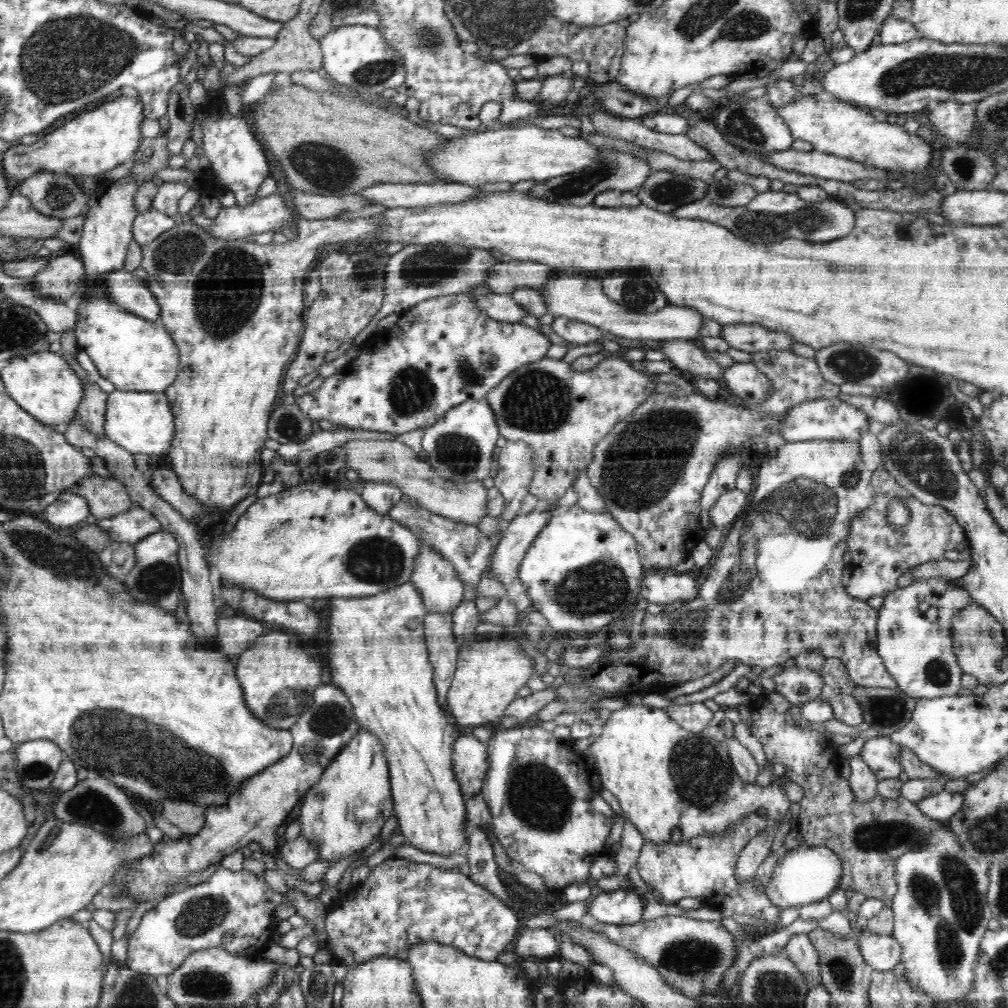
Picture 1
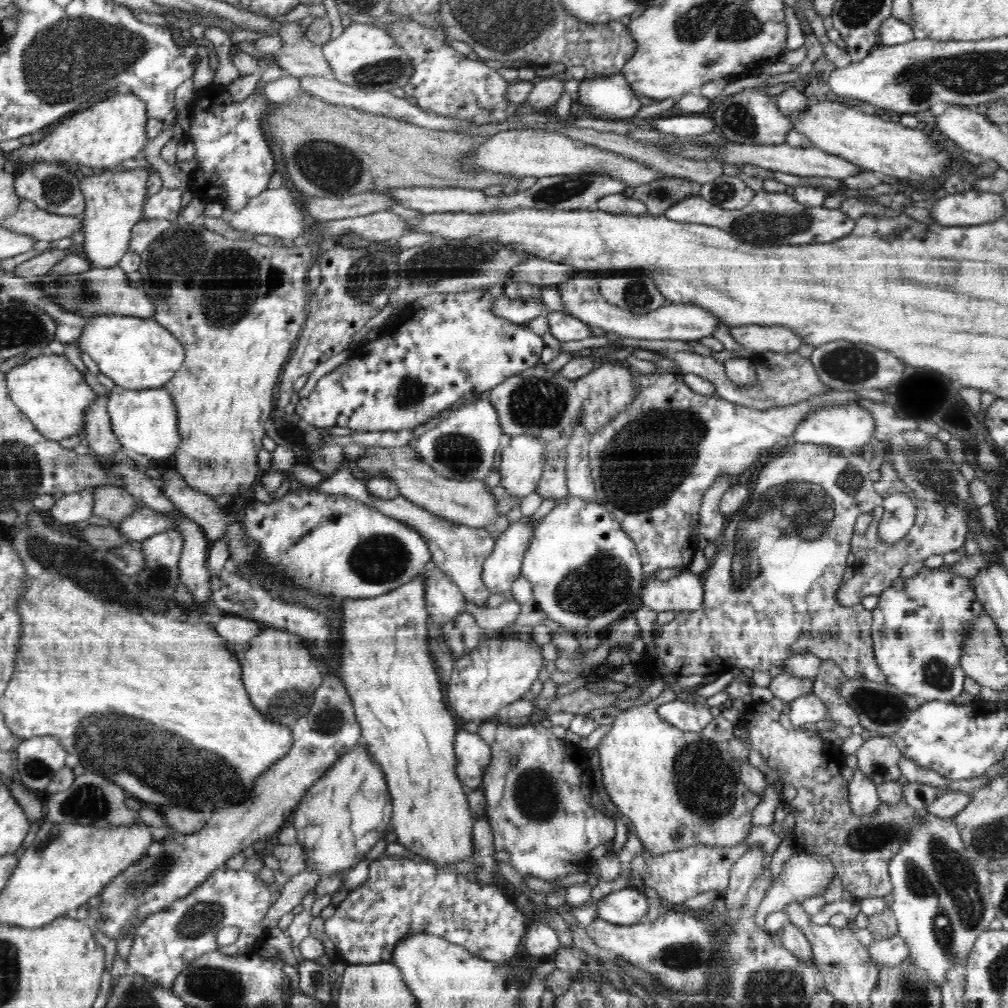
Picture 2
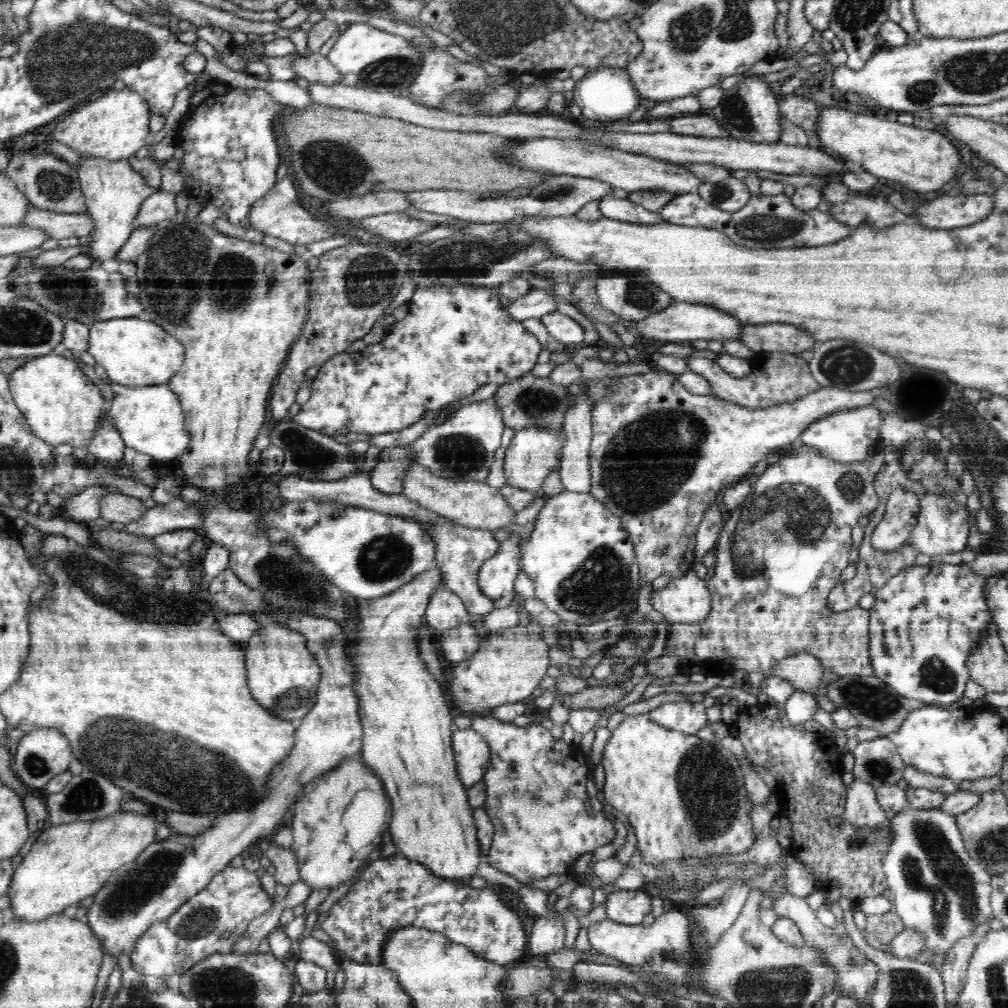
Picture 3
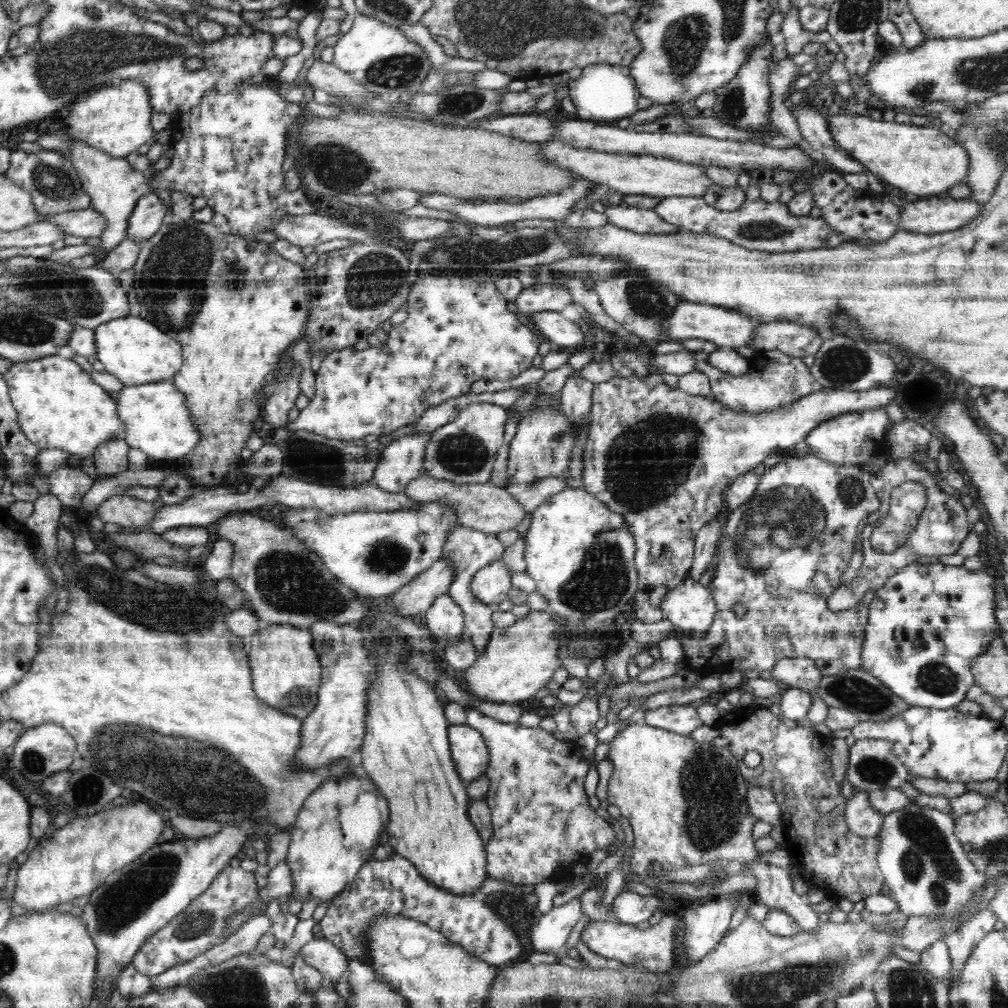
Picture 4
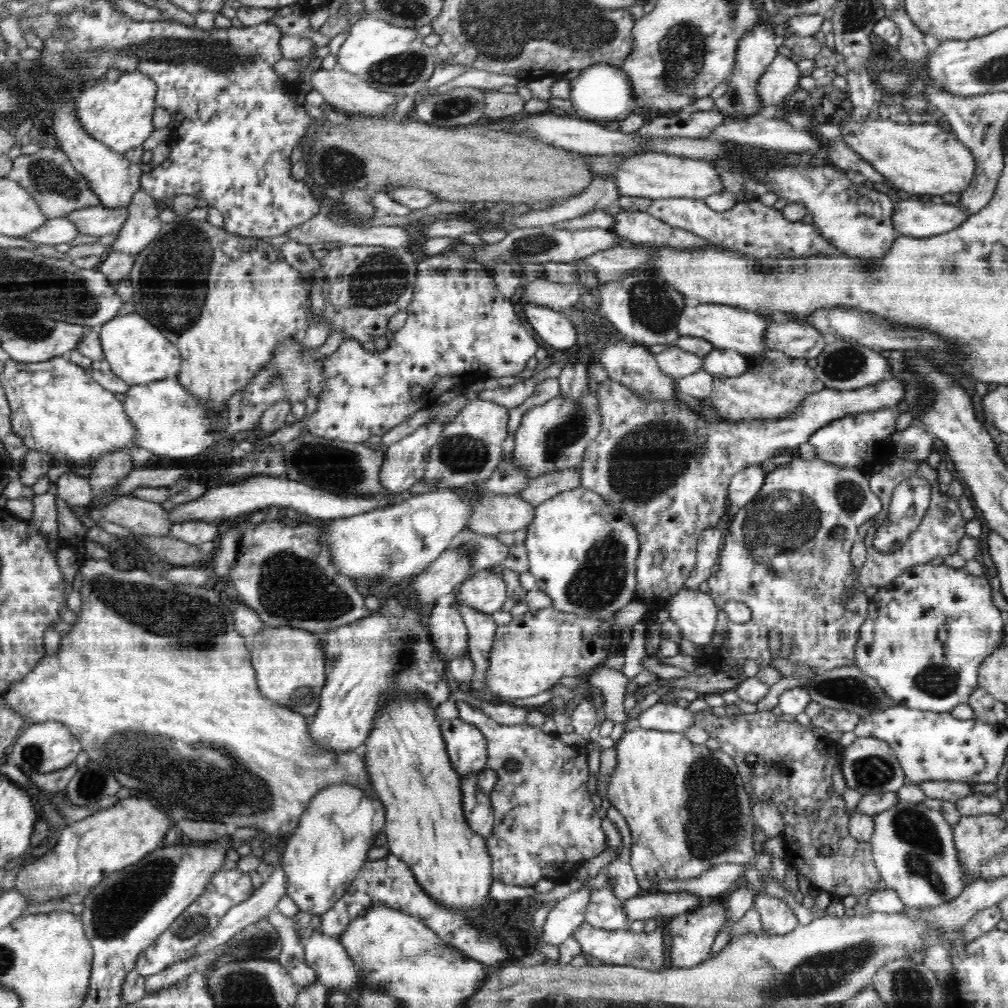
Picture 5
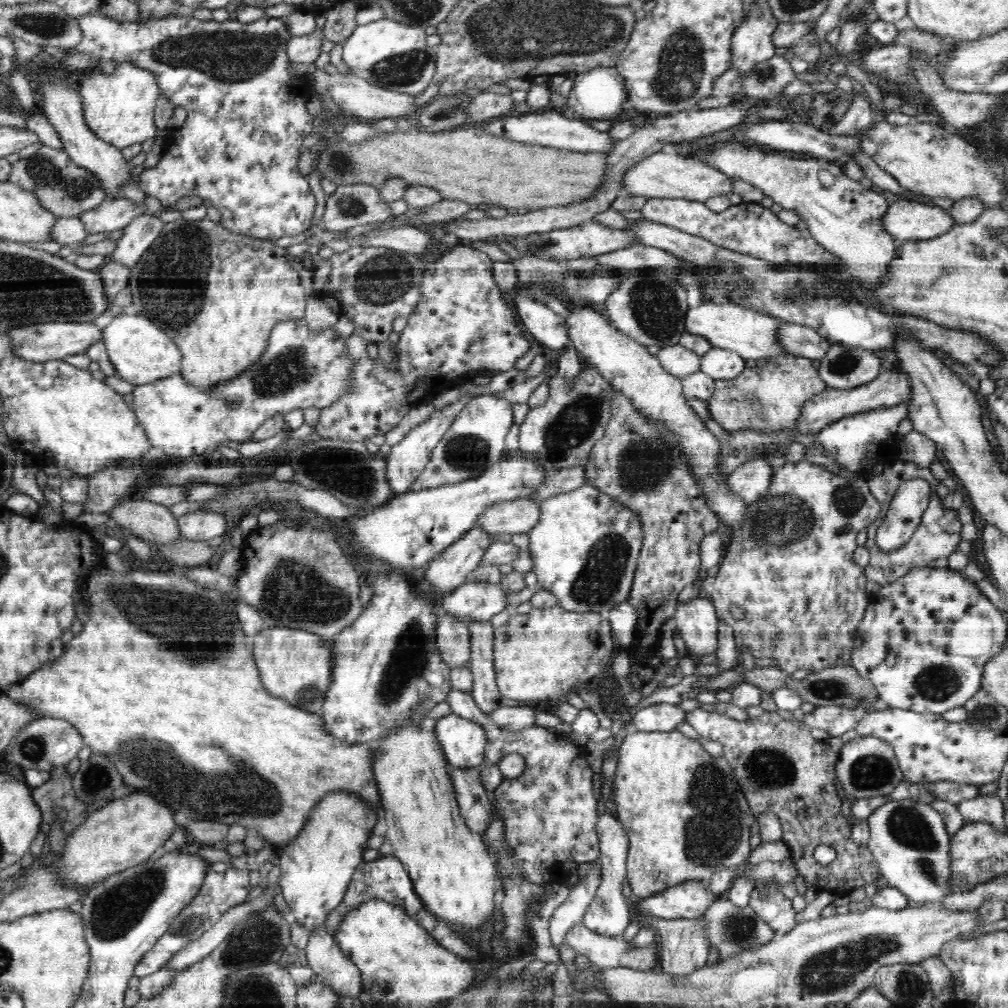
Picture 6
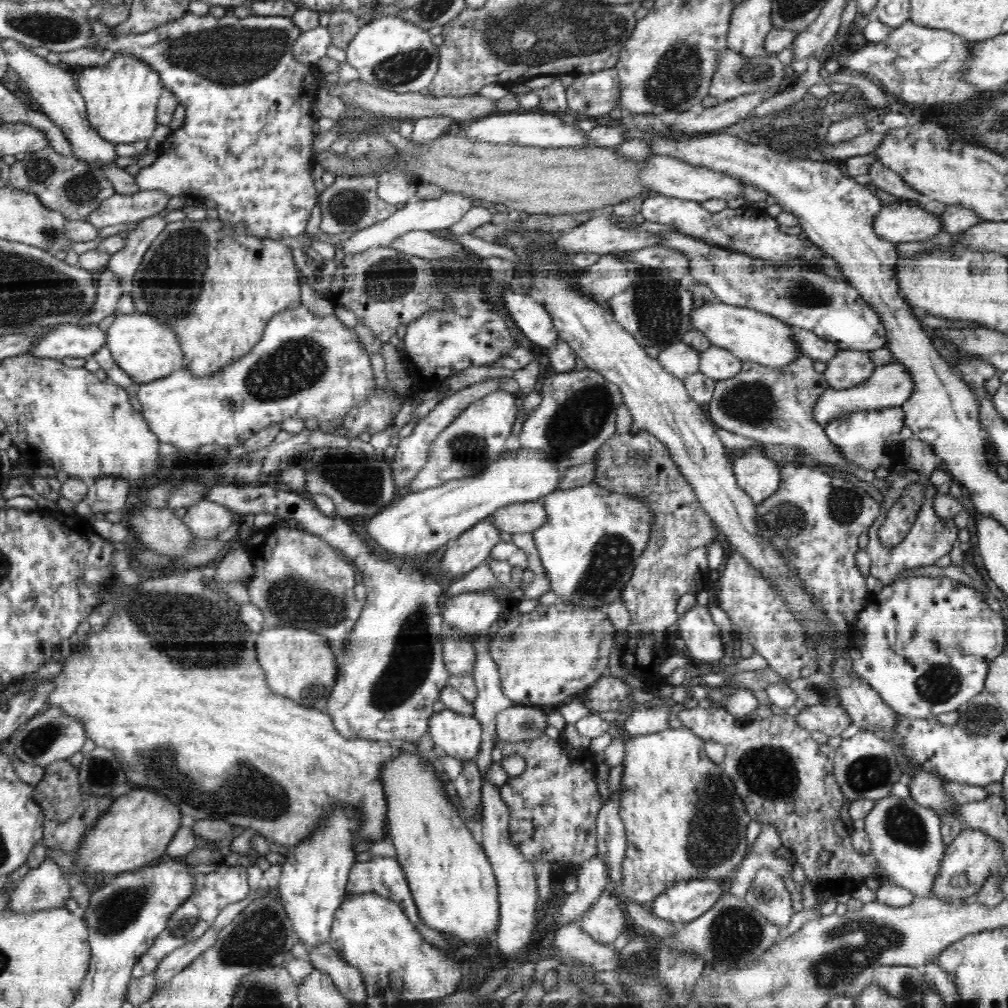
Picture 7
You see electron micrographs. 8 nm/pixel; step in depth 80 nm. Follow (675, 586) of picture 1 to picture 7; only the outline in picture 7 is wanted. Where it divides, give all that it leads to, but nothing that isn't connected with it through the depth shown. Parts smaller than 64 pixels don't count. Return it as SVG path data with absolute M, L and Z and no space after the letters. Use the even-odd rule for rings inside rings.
M696 604L692 610L684 612L676 623L679 636L685 640L688 655L694 662L710 664L724 658L725 646L720 637L720 628L712 621L708 605Z

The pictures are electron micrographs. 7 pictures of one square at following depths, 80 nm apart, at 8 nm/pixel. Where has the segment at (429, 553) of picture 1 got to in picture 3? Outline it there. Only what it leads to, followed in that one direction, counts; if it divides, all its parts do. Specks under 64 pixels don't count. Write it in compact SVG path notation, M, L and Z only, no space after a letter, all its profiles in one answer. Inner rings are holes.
M443 583L428 602L424 624L438 635L444 630L452 630L460 626L460 622L467 622L469 617L462 599L445 588Z

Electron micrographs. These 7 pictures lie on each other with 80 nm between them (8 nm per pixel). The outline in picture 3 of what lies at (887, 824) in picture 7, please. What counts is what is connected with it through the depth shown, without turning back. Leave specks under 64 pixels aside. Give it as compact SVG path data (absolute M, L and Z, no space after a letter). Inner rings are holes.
M908 806L891 815L889 828L893 832L892 840L883 858L882 868L892 892L893 911L900 916L905 930L915 930L925 937L922 951L934 951L945 958L956 942L964 940L970 932L976 932L978 924L994 918L991 908L992 875L968 854L955 817L940 809L922 810Z

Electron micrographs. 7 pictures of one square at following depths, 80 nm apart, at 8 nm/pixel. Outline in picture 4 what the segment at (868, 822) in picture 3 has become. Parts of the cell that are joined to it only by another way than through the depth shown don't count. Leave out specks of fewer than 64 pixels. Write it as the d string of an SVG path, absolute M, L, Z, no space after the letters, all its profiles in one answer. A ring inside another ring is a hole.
M855 788L855 795L846 802L844 814L845 824L849 826L850 832L856 836L868 838L877 836L882 828L882 812L876 812L869 803L868 792Z

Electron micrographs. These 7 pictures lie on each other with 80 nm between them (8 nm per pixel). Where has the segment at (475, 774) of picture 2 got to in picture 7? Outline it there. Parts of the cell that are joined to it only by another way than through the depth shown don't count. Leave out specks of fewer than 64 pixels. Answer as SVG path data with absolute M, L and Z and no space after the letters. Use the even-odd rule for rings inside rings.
M452 710L433 712L429 730L436 749L456 759L475 760L482 740L481 724L472 716Z

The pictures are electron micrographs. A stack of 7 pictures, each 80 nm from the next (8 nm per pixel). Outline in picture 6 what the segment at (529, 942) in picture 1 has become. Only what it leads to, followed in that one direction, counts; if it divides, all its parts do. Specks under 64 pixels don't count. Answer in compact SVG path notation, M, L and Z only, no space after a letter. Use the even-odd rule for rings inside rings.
M590 868L576 886L569 890L568 899L553 913L549 921L552 945L558 946L564 942L566 932L572 926L582 923L590 904L602 880L601 868Z

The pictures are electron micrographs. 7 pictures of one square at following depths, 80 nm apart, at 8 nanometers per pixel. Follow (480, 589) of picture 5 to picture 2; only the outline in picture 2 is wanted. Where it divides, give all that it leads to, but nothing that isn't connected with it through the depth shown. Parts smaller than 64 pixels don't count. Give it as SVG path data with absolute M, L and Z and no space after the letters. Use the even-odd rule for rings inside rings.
M513 515L509 527L495 540L490 557L484 562L482 580L488 592L508 596L512 583L521 575L524 554L533 535L534 523L529 518Z

